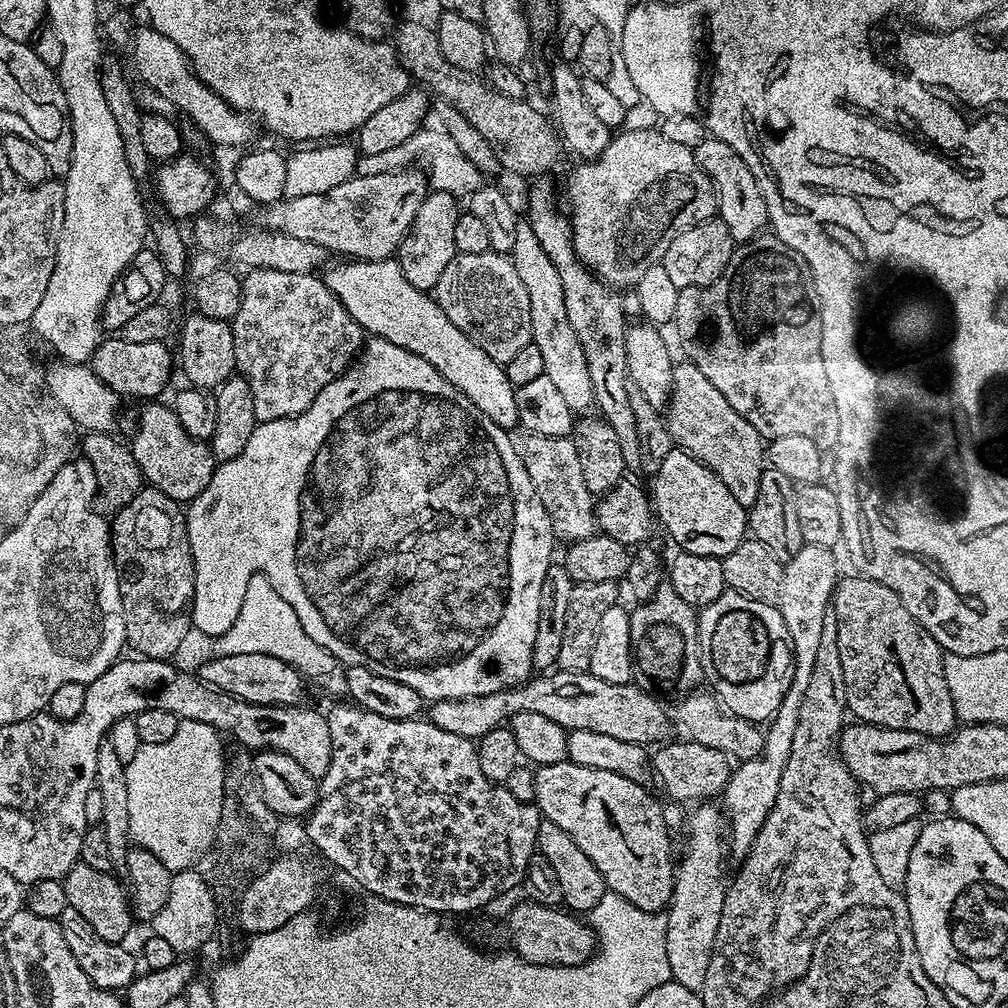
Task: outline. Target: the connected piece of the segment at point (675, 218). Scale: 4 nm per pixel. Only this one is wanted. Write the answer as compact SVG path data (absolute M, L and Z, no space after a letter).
M632 126L617 131L597 160L577 165L568 176L567 211L572 226L572 245L584 267L610 288L635 289L642 274L646 274L650 266L663 261L674 237L682 234L682 230L690 230L690 226L698 226L717 215L716 192L710 178L698 166L692 149L670 142L670 138L656 128Z

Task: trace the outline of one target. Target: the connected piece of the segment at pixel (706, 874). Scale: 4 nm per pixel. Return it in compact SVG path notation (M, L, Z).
M700 802L695 805L696 808L688 816L688 849L684 852L684 857L679 857L678 863L674 868L674 879L672 881L672 900L667 906L666 915L668 921L666 922L666 953L667 961L670 962L670 974L672 980L677 984L686 986L686 990L691 992L703 993L704 983L706 982L706 970L710 966L710 958L712 957L712 951L714 950L714 942L716 941L716 935L718 934L718 921L722 919L722 902L724 901L724 894L726 891L726 876L724 880L724 856L726 860L726 817L719 807L716 808L712 802Z

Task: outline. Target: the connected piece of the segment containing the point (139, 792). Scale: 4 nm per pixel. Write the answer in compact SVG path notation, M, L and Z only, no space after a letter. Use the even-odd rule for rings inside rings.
M182 720L178 726L178 730L174 733L174 738L170 738L170 742L162 742L161 744L141 744L138 754L134 754L134 758L124 769L126 774L126 798L130 802L130 840L133 845L147 848L149 844L206 844L210 849L217 843L216 828L219 826L219 818L222 814L223 806L223 770L225 758L225 745L222 743L221 733L217 732L215 736L215 728L207 726L200 728L202 722L197 720Z

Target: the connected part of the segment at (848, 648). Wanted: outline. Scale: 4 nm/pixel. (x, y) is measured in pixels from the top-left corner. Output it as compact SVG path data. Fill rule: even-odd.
M851 574L839 581L830 611L838 622L838 654L842 658L842 675L846 678L848 712L859 723L877 724L879 728L910 730L927 736L951 736L958 727L950 686L944 677L945 651L939 642L906 610L902 598L890 586L874 582L862 574Z

